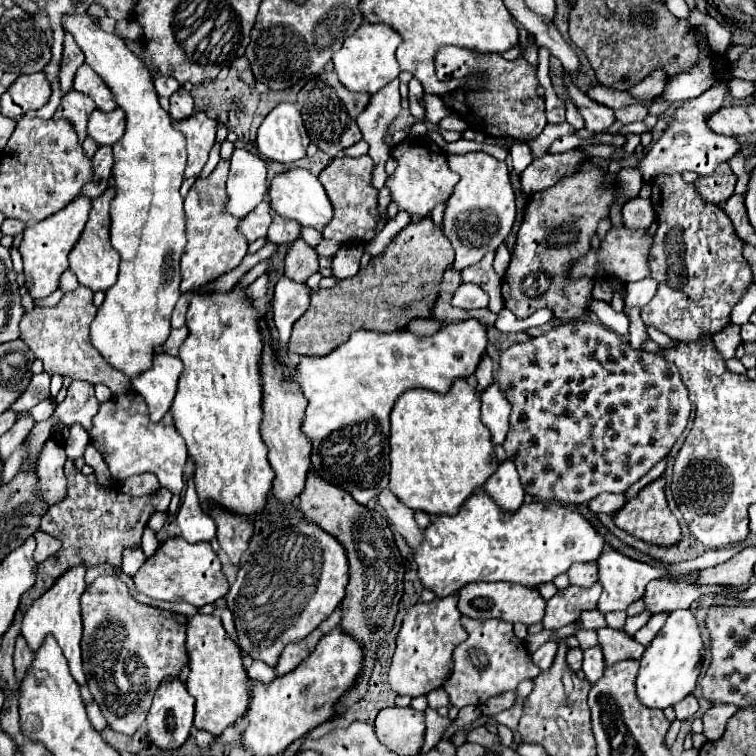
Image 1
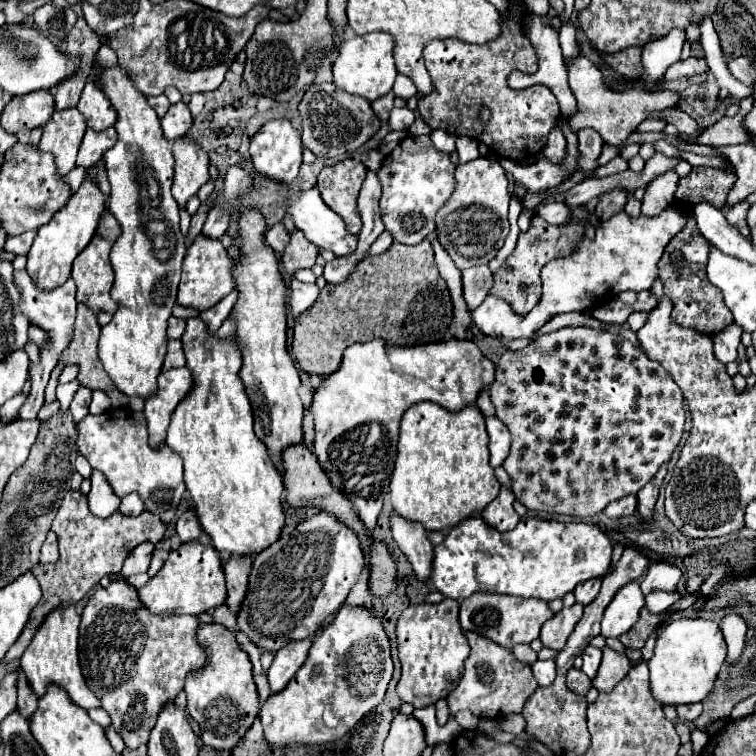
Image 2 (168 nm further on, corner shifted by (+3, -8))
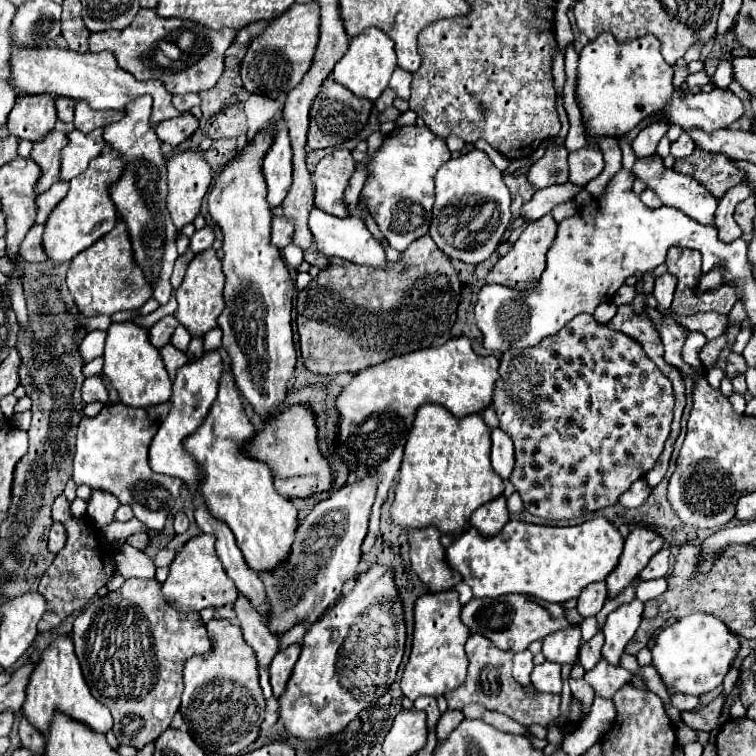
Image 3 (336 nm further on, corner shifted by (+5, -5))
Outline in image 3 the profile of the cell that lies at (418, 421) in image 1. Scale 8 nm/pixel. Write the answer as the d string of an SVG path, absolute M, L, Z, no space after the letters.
M433 403L419 407L399 469L399 485L391 505L393 521L405 529L433 525L441 533L453 535L469 523L477 507L499 497L505 487L489 461L489 431L481 415L455 419L445 407Z

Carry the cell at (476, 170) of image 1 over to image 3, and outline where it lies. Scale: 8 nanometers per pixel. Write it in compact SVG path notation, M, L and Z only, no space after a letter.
M473 149L439 167L435 175L435 205L429 235L449 259L471 265L483 263L499 247L509 219L509 189L503 181L503 173L491 163L487 153Z

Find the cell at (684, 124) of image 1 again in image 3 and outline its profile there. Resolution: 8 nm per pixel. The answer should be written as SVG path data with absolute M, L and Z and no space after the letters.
M565 183L565 185L551 185L547 189L539 189L529 203L525 203L521 207L521 215L527 219L527 221L535 221L547 213L551 213L551 209L559 203L565 203L565 201L571 201L575 199L575 195L581 191L583 187L579 185L573 185L573 183Z

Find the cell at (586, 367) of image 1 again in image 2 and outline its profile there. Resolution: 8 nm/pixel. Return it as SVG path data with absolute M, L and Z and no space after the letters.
M561 328L557 332L545 334L525 346L519 352L507 350L501 360L497 362L497 372L495 372L495 382L489 386L491 402L495 404L497 418L509 428L511 432L511 452L509 458L505 460L505 470L511 478L513 484L513 494L519 502L523 502L529 510L537 512L549 512L549 514L565 514L565 516L595 516L605 510L605 506L625 494L637 494L659 470L663 462L667 462L679 444L683 436L683 424L685 424L685 410L683 410L683 394L681 388L673 382L671 374L655 360L649 360L643 348L631 344L629 340L605 332L605 330L593 330L593 328Z

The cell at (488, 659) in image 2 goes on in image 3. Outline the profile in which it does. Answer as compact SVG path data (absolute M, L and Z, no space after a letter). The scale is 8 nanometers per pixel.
M473 633L467 643L465 643L465 651L469 657L469 669L467 669L467 679L465 683L447 693L447 701L451 709L463 709L469 703L479 703L491 711L499 711L505 713L507 717L519 721L521 725L531 725L531 723L539 723L539 725L547 725L549 721L555 721L559 717L559 705L561 705L561 697L559 695L551 695L551 693L539 693L533 691L529 687L523 687L519 681L513 679L511 675L511 665L513 665L513 653L511 651L501 651L497 649L487 637Z

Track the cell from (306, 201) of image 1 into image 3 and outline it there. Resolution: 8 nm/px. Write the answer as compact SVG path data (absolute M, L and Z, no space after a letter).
M313 207L309 213L309 231L313 233L315 239L315 247L319 249L319 253L323 253L325 257L341 257L347 261L355 261L361 265L371 265L371 267L383 267L387 263L383 247L379 245L379 241L369 233L365 221L361 217L335 217L329 215L325 211L321 211L319 207Z

